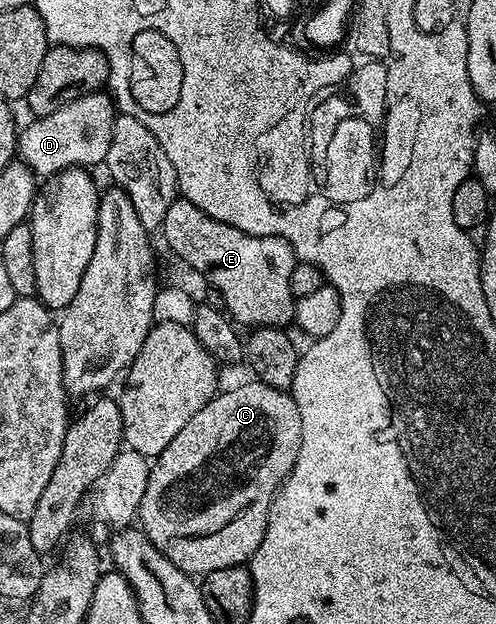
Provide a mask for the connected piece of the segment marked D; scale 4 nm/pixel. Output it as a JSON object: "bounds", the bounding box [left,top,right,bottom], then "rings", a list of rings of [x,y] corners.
{"bounds":[16,91,116,177],"rings":[[[100,91],[95,94],[85,94],[83,97],[76,98],[75,101],[68,102],[67,105],[63,105],[62,109],[57,109],[55,113],[42,115],[32,120],[33,123],[26,128],[23,127],[18,132],[16,150],[18,158],[39,177],[51,176],[65,168],[100,166],[104,164],[107,151],[111,147],[116,116],[116,104],[108,92]]]}

